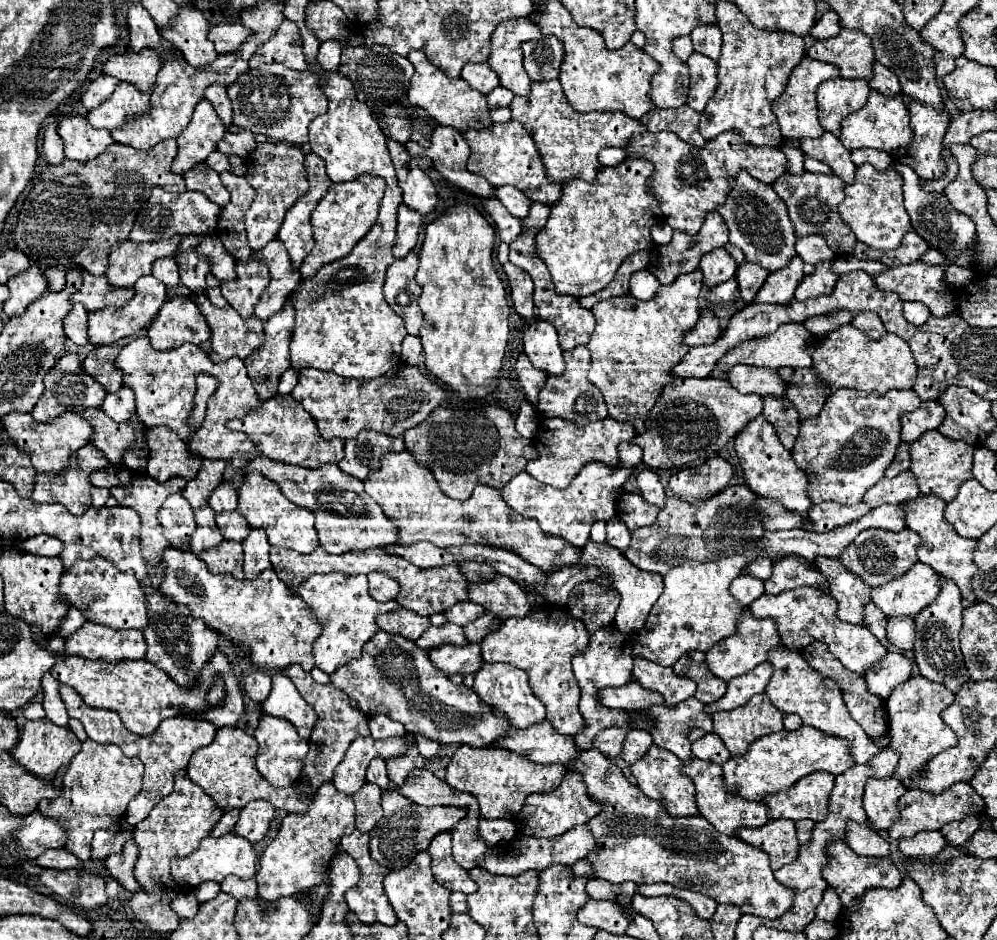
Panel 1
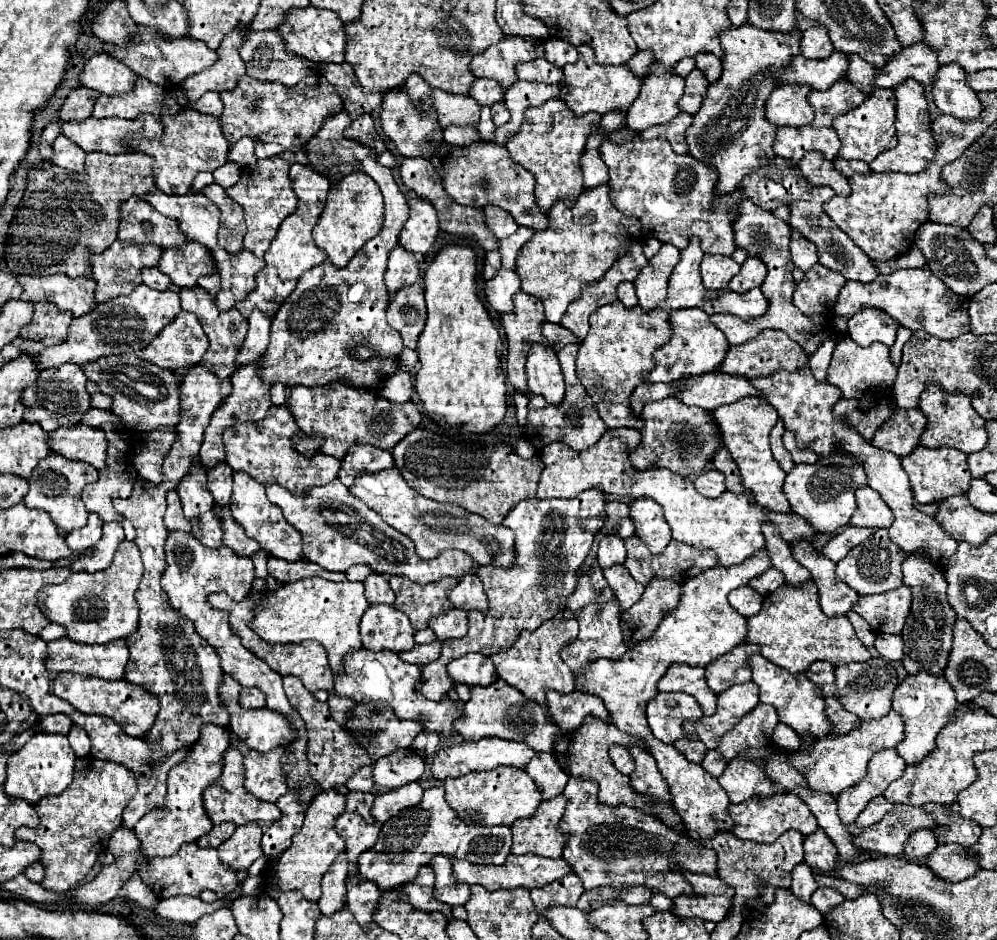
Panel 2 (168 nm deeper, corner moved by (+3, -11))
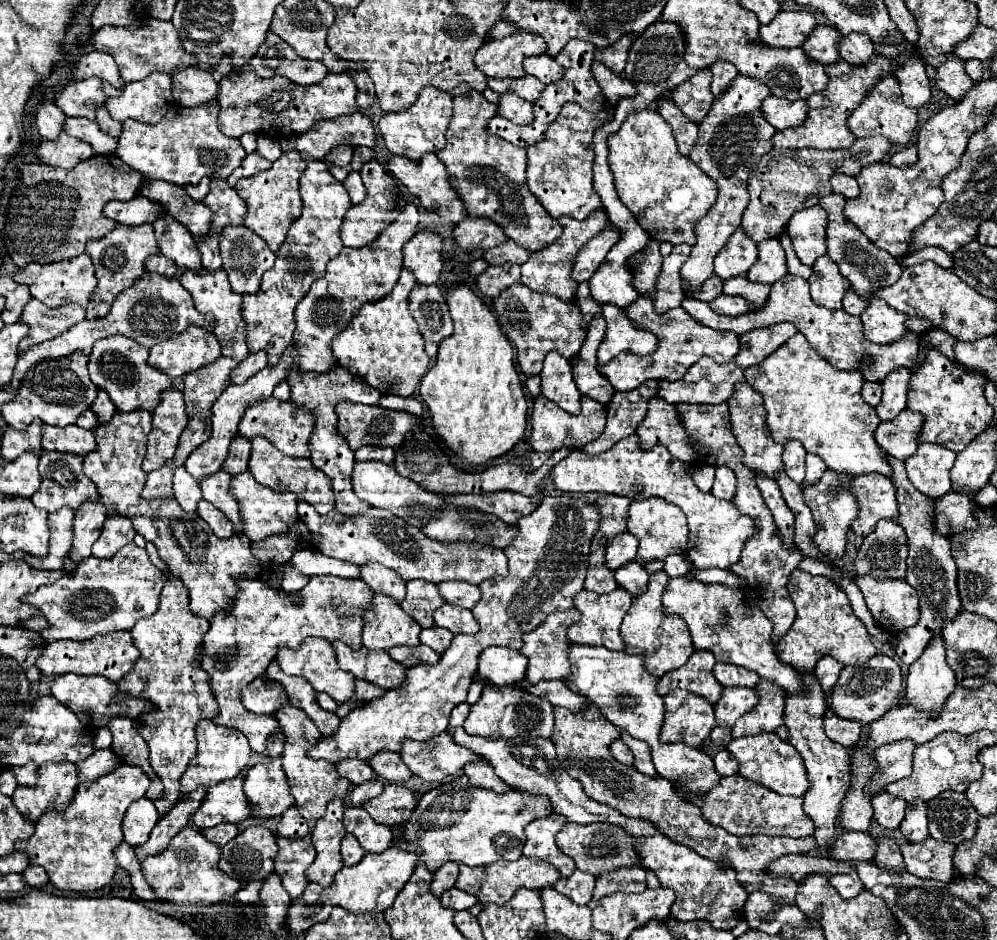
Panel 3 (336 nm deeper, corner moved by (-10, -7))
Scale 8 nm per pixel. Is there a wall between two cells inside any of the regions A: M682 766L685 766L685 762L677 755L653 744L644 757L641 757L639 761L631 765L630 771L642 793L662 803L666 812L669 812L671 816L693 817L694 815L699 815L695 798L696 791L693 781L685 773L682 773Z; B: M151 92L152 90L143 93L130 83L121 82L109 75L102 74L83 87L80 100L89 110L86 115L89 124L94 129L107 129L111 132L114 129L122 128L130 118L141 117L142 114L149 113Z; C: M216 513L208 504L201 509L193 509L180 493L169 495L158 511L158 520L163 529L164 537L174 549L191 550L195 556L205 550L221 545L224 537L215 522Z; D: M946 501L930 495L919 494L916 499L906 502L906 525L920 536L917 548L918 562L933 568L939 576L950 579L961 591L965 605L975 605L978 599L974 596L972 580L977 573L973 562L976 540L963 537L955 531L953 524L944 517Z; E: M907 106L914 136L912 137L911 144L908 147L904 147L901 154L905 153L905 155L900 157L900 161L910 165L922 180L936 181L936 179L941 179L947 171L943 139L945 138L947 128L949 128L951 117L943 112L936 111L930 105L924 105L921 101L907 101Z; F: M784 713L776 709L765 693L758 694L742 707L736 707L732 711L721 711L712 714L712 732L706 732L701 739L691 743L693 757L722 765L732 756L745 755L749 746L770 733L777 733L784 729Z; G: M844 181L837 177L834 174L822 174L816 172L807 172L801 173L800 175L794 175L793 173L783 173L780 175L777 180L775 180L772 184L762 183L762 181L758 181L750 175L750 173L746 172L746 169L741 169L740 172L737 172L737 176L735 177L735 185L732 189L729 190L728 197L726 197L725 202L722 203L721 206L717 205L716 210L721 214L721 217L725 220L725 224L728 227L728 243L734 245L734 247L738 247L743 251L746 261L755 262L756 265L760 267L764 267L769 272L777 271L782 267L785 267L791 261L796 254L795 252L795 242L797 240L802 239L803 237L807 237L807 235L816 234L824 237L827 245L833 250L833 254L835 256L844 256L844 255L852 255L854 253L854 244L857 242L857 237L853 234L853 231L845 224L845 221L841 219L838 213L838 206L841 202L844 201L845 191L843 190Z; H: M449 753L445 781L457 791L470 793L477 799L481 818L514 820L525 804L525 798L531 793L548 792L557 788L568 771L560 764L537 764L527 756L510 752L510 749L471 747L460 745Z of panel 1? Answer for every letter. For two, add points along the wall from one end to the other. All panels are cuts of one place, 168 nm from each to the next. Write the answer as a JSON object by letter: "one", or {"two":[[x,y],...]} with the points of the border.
{"A":"one","B":{"two":[[122,82],[105,100],[89,110]]},"C":{"two":[[194,509],[193,519],[196,522],[196,528],[189,538],[189,548]]},"D":"one","E":"one","F":{"two":[[712,732],[726,746],[731,756]]},"G":{"two":[[772,184],[772,189],[786,207],[793,232],[797,239]]},"H":"one"}

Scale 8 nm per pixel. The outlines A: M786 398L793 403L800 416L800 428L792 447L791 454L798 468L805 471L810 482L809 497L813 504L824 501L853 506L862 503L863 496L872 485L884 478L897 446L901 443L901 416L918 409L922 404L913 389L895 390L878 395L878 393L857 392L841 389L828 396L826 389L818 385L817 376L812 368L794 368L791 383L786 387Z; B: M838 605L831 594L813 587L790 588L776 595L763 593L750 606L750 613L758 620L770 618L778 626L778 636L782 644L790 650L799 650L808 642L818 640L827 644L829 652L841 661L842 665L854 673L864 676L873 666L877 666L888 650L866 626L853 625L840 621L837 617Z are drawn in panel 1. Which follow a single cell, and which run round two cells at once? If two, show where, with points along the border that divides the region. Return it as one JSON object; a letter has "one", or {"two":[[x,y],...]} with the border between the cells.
{"A":{"two":[[828,396],[816,415],[800,420]]},"B":"one"}

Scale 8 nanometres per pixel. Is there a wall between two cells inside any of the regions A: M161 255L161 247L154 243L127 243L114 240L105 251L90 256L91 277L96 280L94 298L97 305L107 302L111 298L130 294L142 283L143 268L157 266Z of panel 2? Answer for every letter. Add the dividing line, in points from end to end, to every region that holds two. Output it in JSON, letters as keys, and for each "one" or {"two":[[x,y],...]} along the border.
{"A":"one"}

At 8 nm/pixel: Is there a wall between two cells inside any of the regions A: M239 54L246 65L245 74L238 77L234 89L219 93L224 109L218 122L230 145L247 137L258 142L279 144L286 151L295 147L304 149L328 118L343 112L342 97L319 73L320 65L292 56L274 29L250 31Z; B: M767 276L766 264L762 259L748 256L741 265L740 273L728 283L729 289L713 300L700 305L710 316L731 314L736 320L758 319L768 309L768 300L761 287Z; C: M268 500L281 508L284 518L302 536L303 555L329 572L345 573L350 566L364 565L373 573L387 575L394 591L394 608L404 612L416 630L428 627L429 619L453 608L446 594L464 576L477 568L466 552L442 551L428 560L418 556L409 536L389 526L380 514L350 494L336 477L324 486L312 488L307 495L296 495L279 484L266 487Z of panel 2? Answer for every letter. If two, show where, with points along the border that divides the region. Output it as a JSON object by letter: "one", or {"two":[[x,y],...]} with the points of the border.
{"A":{"two":[[245,73],[258,79],[274,80],[289,86],[293,86],[305,76],[319,73]]},"B":{"two":[[760,287],[752,287],[742,292],[728,290]]},"C":{"two":[[389,577],[401,575],[421,584],[438,581],[447,576],[458,581]]}}

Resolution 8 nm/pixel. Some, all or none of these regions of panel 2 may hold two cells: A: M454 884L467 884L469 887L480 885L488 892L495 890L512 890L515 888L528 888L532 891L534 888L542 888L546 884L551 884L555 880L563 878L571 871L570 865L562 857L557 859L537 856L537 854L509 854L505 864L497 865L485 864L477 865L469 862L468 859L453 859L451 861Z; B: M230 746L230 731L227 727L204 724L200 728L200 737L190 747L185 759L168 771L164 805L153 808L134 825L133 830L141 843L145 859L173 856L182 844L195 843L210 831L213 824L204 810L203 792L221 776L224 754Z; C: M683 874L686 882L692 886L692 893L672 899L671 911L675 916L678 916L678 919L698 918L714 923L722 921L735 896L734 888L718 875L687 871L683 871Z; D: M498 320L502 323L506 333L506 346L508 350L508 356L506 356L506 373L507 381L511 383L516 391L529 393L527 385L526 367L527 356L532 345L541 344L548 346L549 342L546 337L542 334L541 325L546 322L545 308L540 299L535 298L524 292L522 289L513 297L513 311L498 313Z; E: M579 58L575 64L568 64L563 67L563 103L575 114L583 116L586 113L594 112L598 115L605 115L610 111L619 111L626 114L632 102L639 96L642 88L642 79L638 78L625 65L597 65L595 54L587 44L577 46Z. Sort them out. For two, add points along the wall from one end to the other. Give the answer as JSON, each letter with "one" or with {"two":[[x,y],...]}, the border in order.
{"A":"one","B":"one","C":"one","D":"one","E":"one"}

